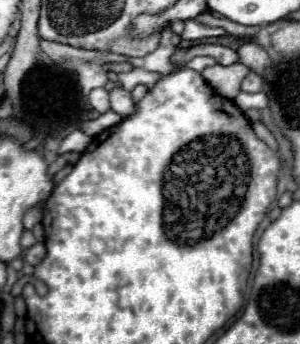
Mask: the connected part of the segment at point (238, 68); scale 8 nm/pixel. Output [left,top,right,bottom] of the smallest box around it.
[203,63,249,96]

